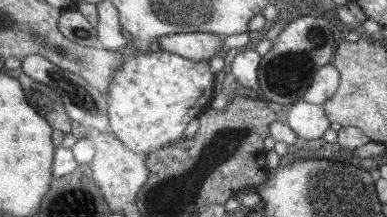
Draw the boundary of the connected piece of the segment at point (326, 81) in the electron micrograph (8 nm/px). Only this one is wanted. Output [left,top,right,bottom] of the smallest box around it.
[303,63,341,105]

